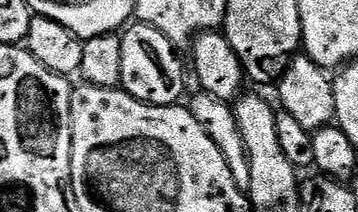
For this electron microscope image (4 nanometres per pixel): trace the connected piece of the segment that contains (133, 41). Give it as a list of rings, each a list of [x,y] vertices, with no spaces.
[[[132,24],[123,31],[122,44],[122,80],[120,86],[134,100],[142,100],[151,106],[175,106],[181,101],[184,89],[190,82],[186,62],[180,59],[177,43],[166,37],[158,28],[147,24]]]

